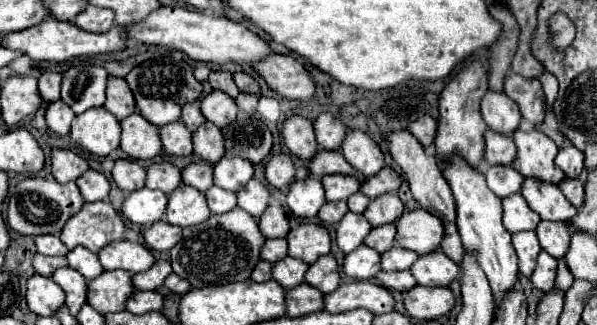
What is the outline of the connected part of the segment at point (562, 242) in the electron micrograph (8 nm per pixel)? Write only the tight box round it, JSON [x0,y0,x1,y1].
[536,221,570,259]

